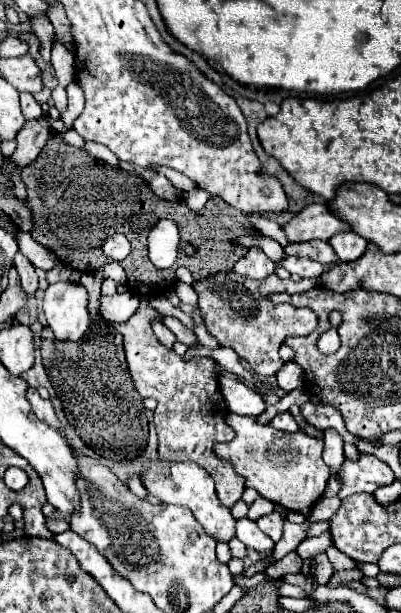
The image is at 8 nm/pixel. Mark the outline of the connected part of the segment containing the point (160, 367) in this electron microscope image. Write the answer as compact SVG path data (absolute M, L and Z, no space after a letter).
M141 306L127 322L109 324L111 330L123 336L123 348L127 358L127 368L131 372L131 380L135 390L141 396L151 396L157 400L155 408L155 426L159 434L159 456L165 462L195 462L205 468L215 480L215 490L223 506L231 508L237 500L241 500L245 490L245 480L235 474L235 470L217 460L213 454L213 444L231 442L235 432L225 424L225 416L229 414L221 388L219 388L219 368L213 358L205 360L189 360L185 362L171 348L163 346L151 330L151 320L155 318L155 310Z

